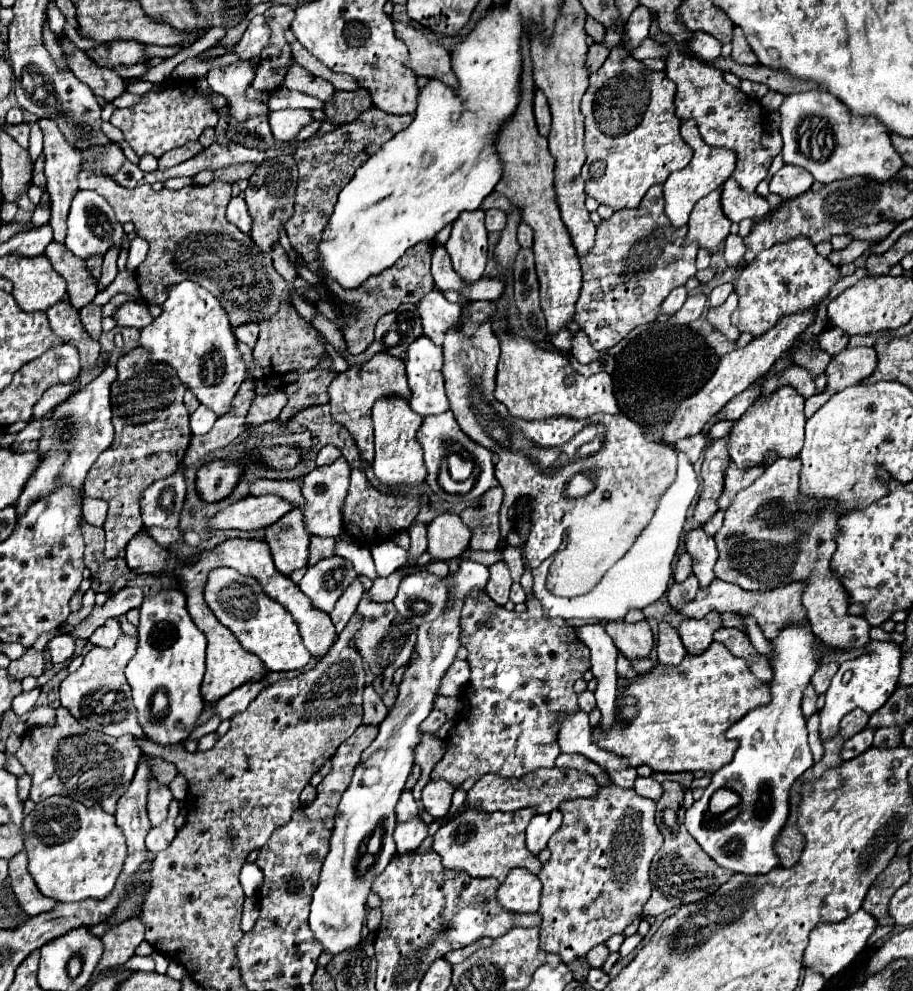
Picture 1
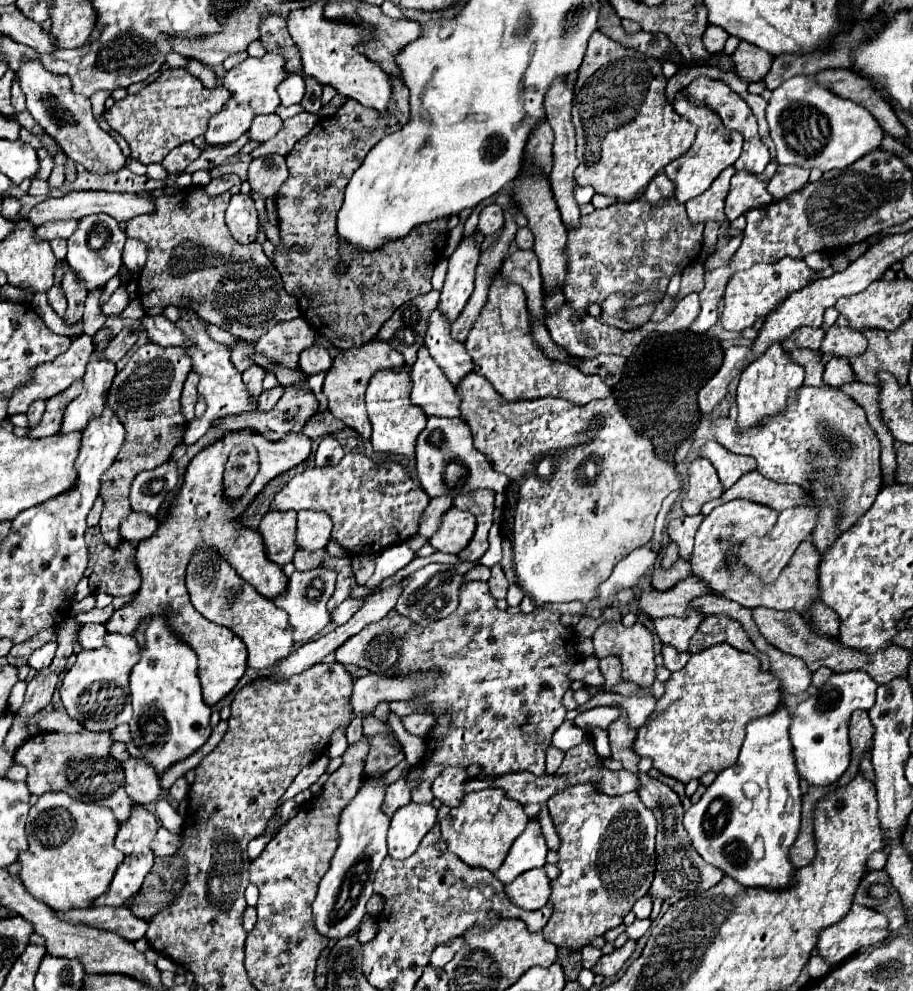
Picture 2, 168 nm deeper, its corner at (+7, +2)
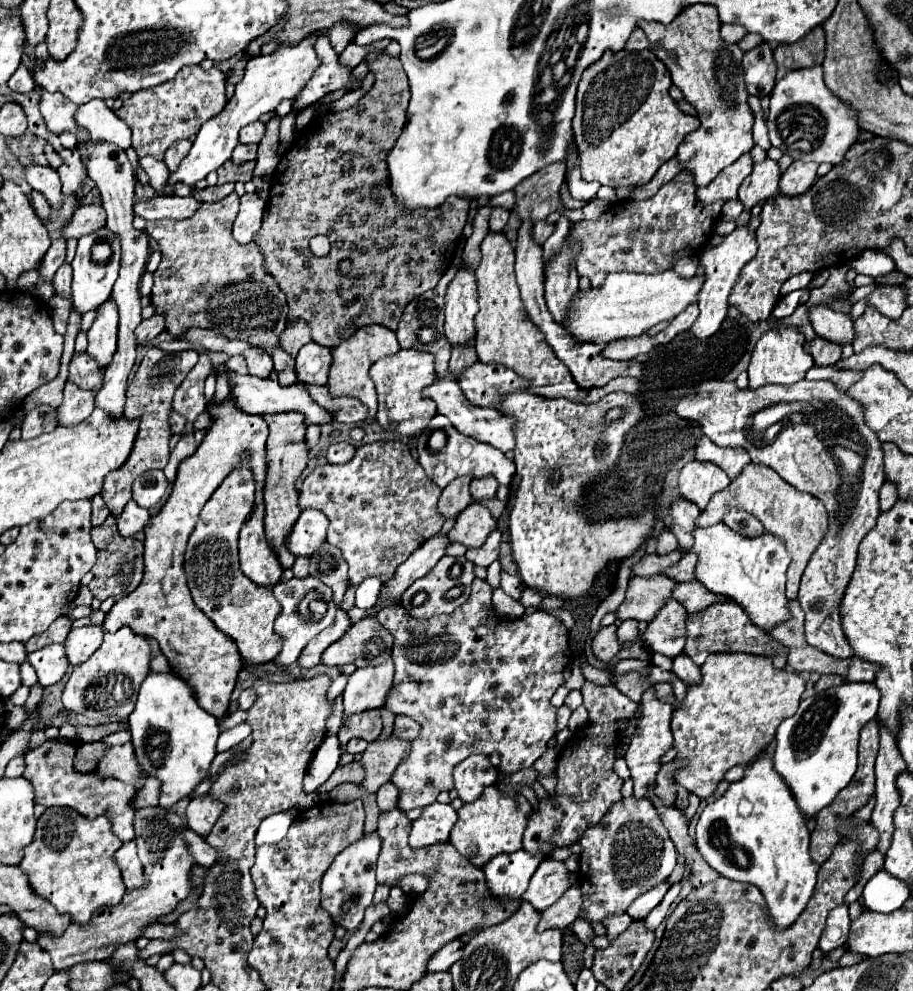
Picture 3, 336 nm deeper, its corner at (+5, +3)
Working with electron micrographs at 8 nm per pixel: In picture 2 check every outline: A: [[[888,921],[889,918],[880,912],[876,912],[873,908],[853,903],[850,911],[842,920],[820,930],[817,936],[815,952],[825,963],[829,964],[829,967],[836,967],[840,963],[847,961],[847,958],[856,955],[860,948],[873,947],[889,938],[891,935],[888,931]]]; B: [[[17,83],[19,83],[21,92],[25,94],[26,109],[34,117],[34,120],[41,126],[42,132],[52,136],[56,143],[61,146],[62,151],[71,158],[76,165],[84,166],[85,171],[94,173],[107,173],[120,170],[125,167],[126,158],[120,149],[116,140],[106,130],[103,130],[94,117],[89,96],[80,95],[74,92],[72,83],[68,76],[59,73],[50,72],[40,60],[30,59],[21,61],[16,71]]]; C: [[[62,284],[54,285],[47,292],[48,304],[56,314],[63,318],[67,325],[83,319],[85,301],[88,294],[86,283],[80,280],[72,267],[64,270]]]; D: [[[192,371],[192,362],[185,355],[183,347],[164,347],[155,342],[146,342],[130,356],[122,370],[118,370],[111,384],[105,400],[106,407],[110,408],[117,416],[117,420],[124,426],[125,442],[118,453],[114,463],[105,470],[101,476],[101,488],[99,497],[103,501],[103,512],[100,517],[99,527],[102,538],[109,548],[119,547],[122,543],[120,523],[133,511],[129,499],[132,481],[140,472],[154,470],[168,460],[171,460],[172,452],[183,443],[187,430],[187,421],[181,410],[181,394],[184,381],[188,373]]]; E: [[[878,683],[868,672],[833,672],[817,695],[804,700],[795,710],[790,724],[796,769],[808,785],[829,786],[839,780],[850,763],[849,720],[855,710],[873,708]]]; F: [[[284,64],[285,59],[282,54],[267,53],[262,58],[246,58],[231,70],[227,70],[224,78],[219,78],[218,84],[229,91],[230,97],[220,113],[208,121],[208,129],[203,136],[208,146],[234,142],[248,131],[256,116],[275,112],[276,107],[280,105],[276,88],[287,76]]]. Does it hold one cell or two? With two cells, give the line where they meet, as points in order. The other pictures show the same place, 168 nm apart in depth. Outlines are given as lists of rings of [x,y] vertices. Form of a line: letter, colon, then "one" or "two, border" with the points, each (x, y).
A: one
B: one
C: two, border (61, 286), (66, 301), (64, 318)
D: one
E: one
F: one

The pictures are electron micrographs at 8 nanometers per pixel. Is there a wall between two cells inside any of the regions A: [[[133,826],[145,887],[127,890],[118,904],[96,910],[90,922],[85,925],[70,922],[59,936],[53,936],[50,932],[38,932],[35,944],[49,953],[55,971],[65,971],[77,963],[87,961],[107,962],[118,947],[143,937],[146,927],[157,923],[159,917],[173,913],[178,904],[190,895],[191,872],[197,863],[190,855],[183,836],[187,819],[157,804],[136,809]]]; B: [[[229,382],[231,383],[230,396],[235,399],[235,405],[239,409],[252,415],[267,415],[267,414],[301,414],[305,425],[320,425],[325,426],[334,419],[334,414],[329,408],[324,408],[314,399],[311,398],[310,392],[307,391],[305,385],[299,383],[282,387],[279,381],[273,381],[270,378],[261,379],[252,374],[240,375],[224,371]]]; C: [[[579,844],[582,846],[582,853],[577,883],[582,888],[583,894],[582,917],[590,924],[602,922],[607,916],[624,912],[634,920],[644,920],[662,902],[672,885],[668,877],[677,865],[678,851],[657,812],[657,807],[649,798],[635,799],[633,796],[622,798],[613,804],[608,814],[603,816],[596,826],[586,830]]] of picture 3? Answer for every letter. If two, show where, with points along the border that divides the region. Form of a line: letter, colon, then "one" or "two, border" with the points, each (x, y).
A: one
B: one
C: two, border (667, 878), (640, 894), (625, 911)

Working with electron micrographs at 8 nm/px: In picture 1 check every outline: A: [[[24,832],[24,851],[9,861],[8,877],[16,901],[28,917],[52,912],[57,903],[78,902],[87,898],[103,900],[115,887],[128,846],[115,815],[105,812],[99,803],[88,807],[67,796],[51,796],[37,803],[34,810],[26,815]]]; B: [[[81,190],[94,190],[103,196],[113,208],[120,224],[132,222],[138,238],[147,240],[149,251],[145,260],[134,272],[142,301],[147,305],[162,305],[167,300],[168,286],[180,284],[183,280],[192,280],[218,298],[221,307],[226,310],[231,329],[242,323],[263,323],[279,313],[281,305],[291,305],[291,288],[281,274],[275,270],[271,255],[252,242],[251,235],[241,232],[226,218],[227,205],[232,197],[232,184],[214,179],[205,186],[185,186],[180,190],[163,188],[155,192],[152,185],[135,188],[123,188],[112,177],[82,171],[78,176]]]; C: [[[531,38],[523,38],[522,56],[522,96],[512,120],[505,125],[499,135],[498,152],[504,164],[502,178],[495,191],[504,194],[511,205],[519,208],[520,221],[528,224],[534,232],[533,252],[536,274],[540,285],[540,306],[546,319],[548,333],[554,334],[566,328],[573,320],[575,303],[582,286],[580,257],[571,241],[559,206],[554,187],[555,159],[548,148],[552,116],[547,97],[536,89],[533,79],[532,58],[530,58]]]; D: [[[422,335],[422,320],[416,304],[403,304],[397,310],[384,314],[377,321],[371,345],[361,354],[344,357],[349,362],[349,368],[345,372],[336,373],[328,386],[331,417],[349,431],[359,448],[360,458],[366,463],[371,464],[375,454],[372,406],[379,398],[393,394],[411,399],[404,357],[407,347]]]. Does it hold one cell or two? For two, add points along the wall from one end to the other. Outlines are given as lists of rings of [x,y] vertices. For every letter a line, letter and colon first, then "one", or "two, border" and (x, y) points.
A: two, border (24, 850), (27, 857), (27, 870), (36, 887), (44, 895), (52, 897), (58, 902)
B: one
C: two, border (536, 89), (533, 93), (534, 121), (537, 130), (547, 137)
D: two, border (403, 359), (390, 353), (379, 352), (375, 353), (367, 361), (350, 365)

